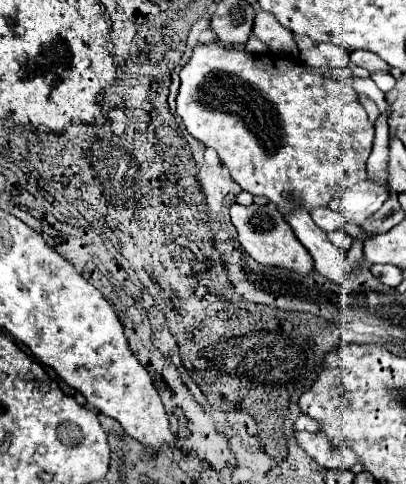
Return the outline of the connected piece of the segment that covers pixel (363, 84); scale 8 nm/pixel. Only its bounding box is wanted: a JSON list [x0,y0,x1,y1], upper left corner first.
[342,77,388,119]

